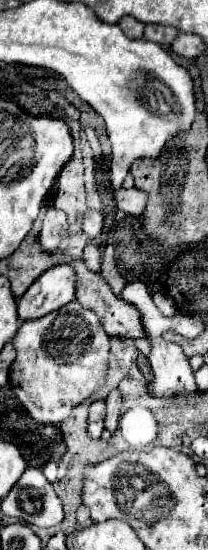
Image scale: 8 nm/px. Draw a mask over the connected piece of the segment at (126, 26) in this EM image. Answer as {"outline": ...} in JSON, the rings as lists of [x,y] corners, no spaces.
{"outline":[[[122,17],[122,19],[118,21],[118,25],[120,25],[122,31],[126,33],[126,37],[130,37],[130,39],[140,39],[140,37],[142,37],[144,23],[140,23],[138,19],[134,19],[134,17]]]}

